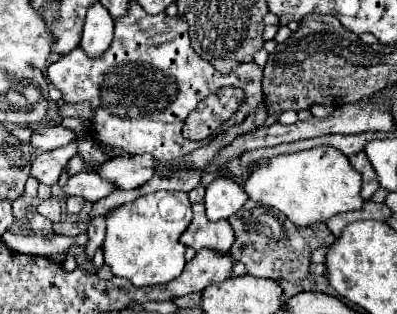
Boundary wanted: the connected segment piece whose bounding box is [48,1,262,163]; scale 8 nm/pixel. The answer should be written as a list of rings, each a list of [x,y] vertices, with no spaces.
[[[130,1],[128,15],[116,21],[114,41],[102,59],[86,59],[82,47],[76,47],[52,63],[48,71],[48,79],[62,91],[68,103],[92,103],[96,115],[92,129],[98,141],[122,147],[128,153],[150,153],[164,163],[202,147],[202,143],[182,143],[180,129],[188,113],[194,111],[208,93],[222,85],[234,85],[246,93],[246,107],[241,107],[224,123],[223,129],[241,123],[246,115],[262,105],[262,69],[254,61],[242,63],[230,75],[218,73],[194,53],[184,19],[166,17],[166,13],[148,15],[136,1]]]

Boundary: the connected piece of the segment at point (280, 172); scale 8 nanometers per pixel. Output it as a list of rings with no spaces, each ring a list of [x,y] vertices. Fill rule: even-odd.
[[[326,145],[264,159],[244,183],[244,191],[252,201],[278,209],[290,221],[302,227],[326,223],[334,215],[362,209],[364,199],[360,195],[360,189],[362,177],[350,165],[348,157],[340,149]]]

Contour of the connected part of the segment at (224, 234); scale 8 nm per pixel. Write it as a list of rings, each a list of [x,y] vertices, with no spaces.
[[[202,203],[192,205],[192,211],[194,211],[194,219],[188,225],[188,229],[182,233],[180,241],[186,247],[192,247],[196,251],[212,249],[220,255],[226,255],[226,251],[230,251],[230,247],[234,243],[234,231],[232,231],[230,223],[228,221],[212,223],[204,213]]]

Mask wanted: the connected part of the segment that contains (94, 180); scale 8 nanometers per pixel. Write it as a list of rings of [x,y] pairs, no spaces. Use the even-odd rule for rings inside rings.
[[[76,173],[60,189],[62,189],[64,197],[68,197],[68,195],[80,195],[80,197],[84,197],[84,199],[88,199],[88,201],[94,203],[94,201],[110,195],[114,191],[114,185],[106,183],[96,173]]]

